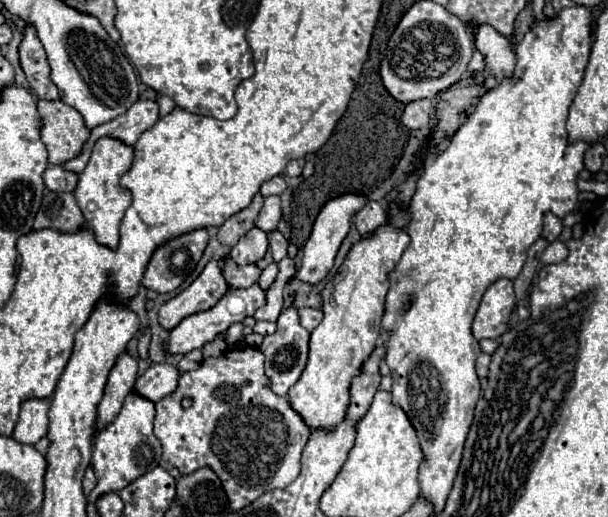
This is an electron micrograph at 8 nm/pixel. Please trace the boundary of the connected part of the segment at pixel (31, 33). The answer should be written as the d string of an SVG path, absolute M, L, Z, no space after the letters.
M34 25L24 27L24 39L20 43L18 55L20 55L20 65L24 69L24 75L32 87L32 91L40 99L58 99L58 89L50 79L46 51L36 35Z

